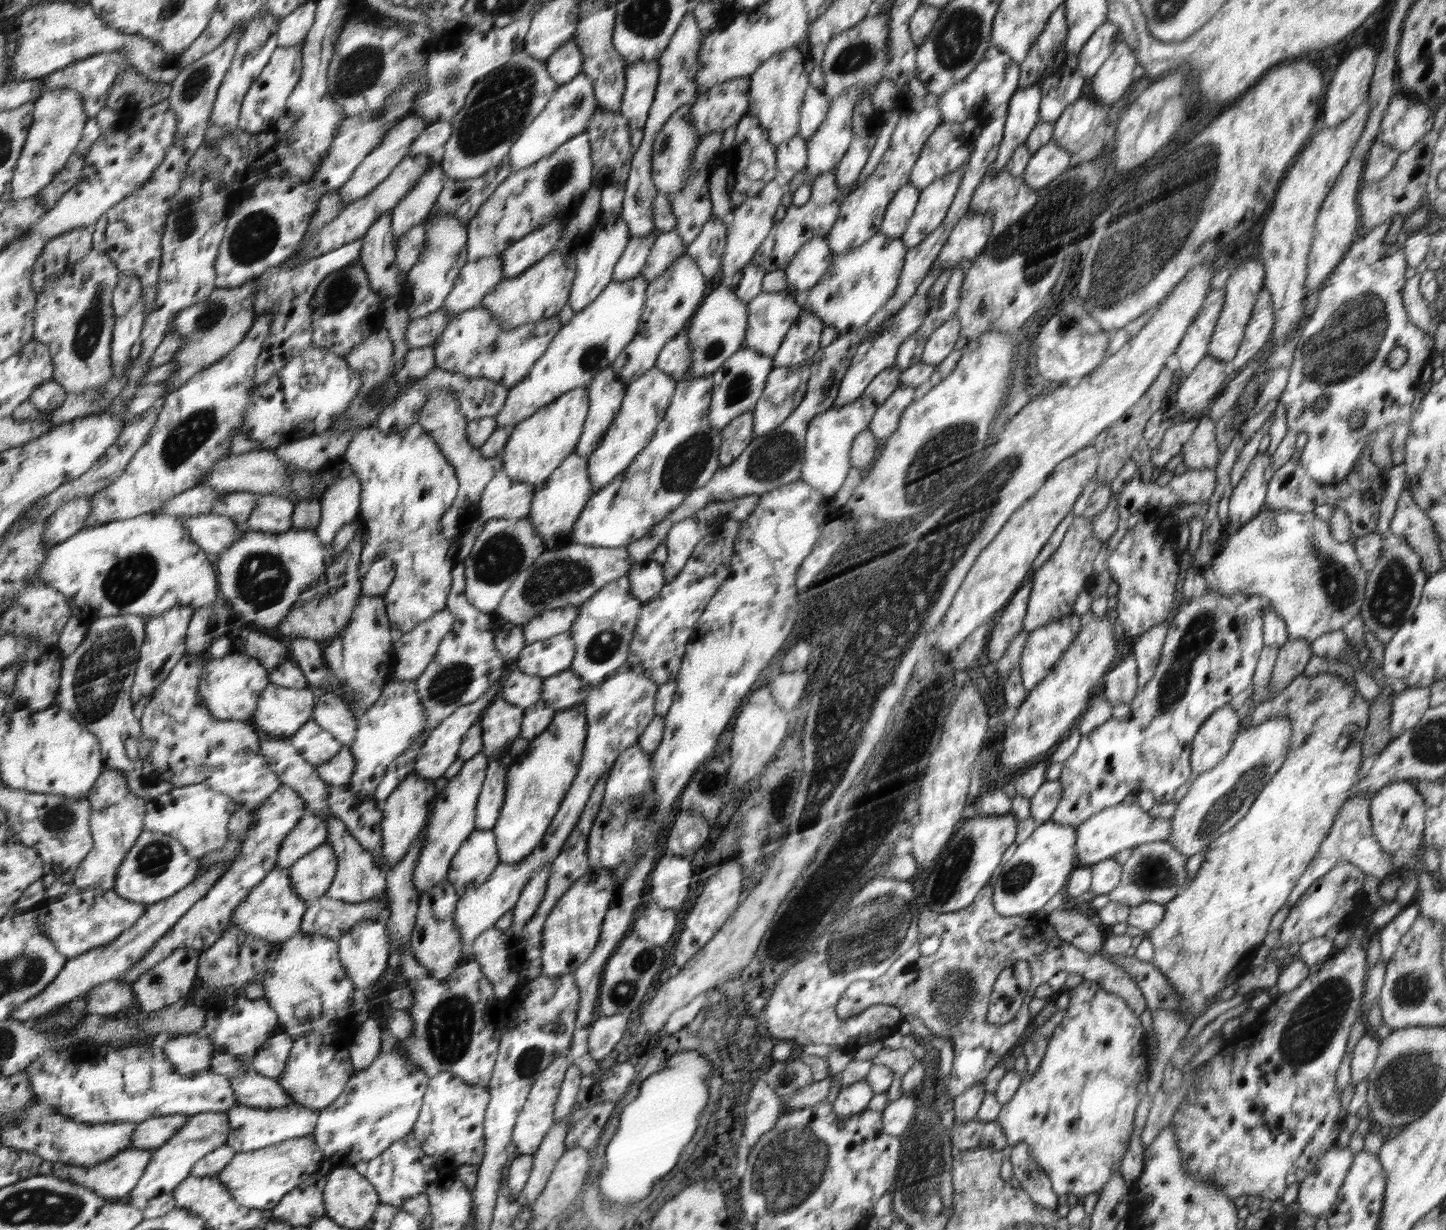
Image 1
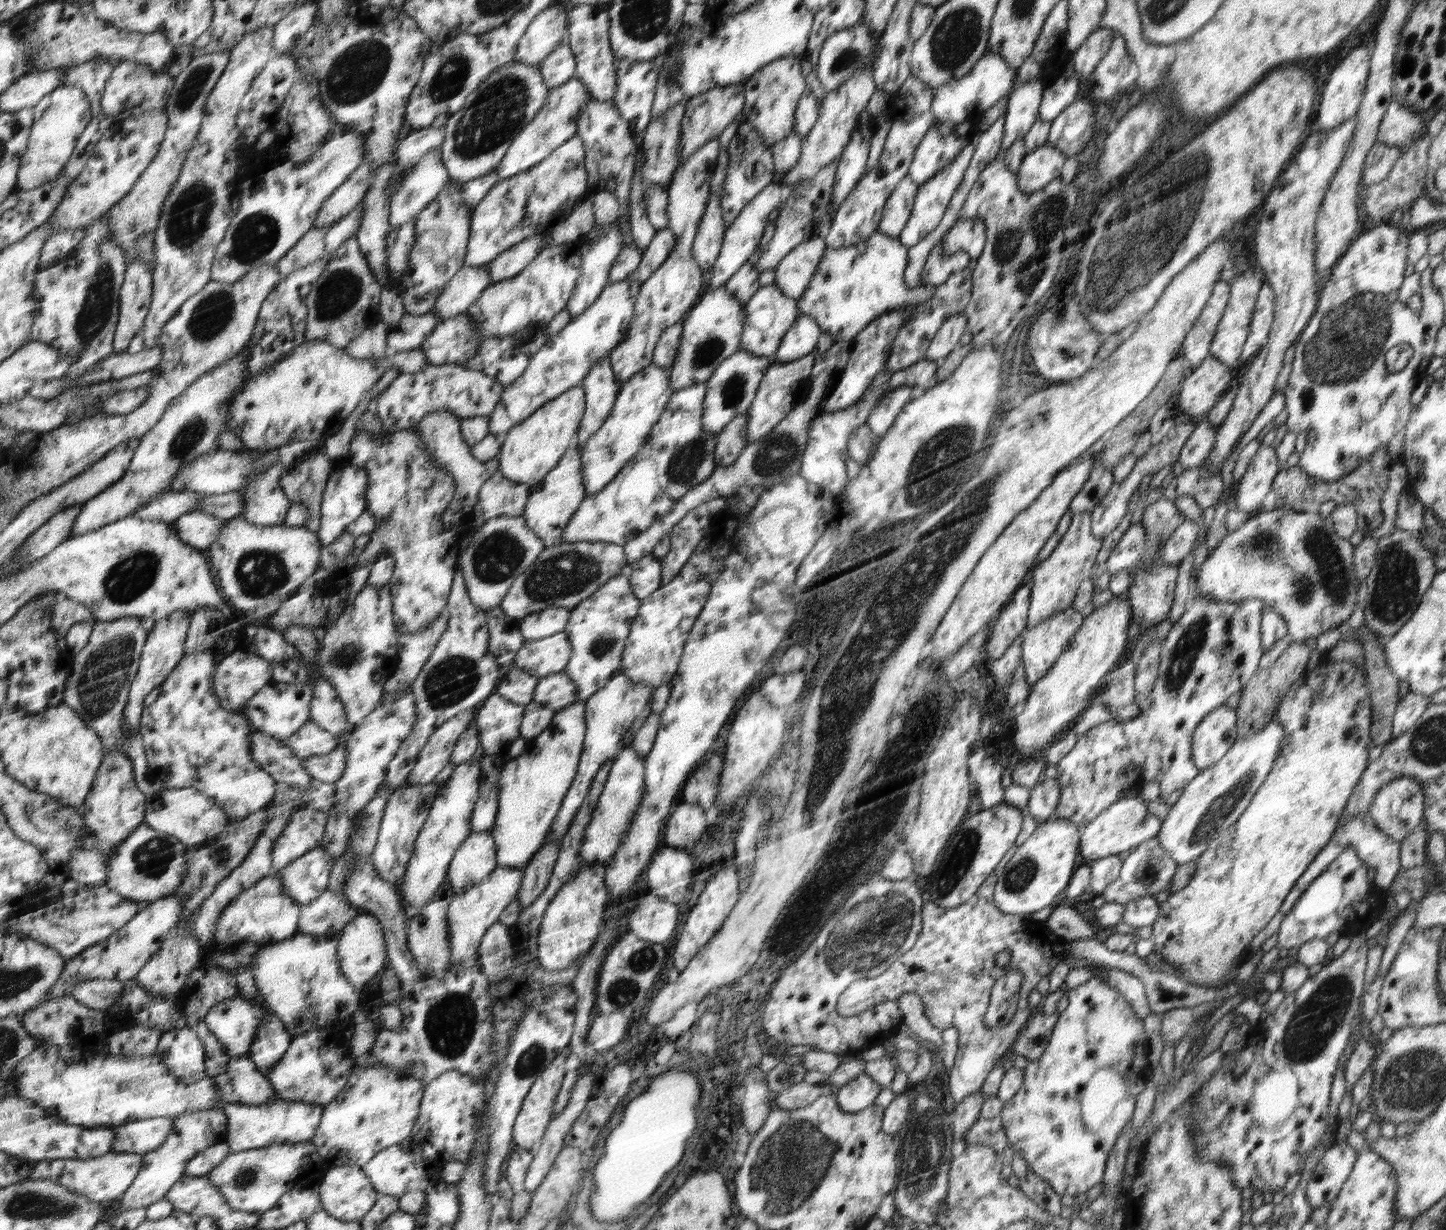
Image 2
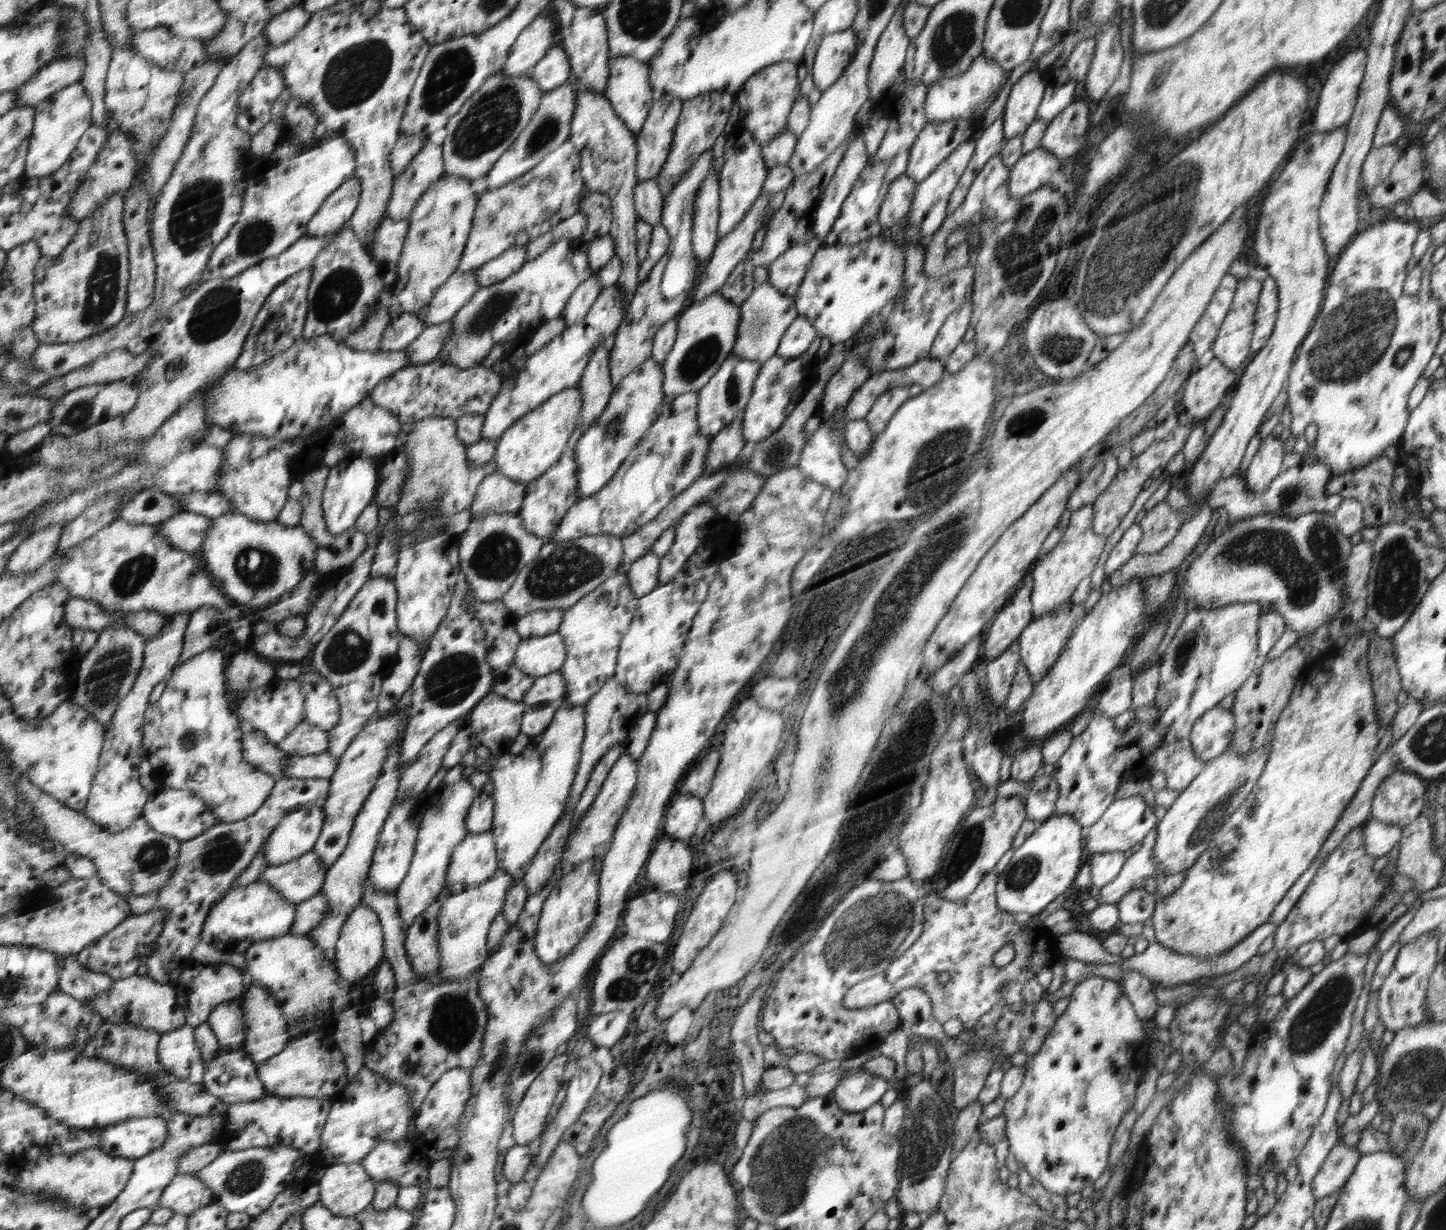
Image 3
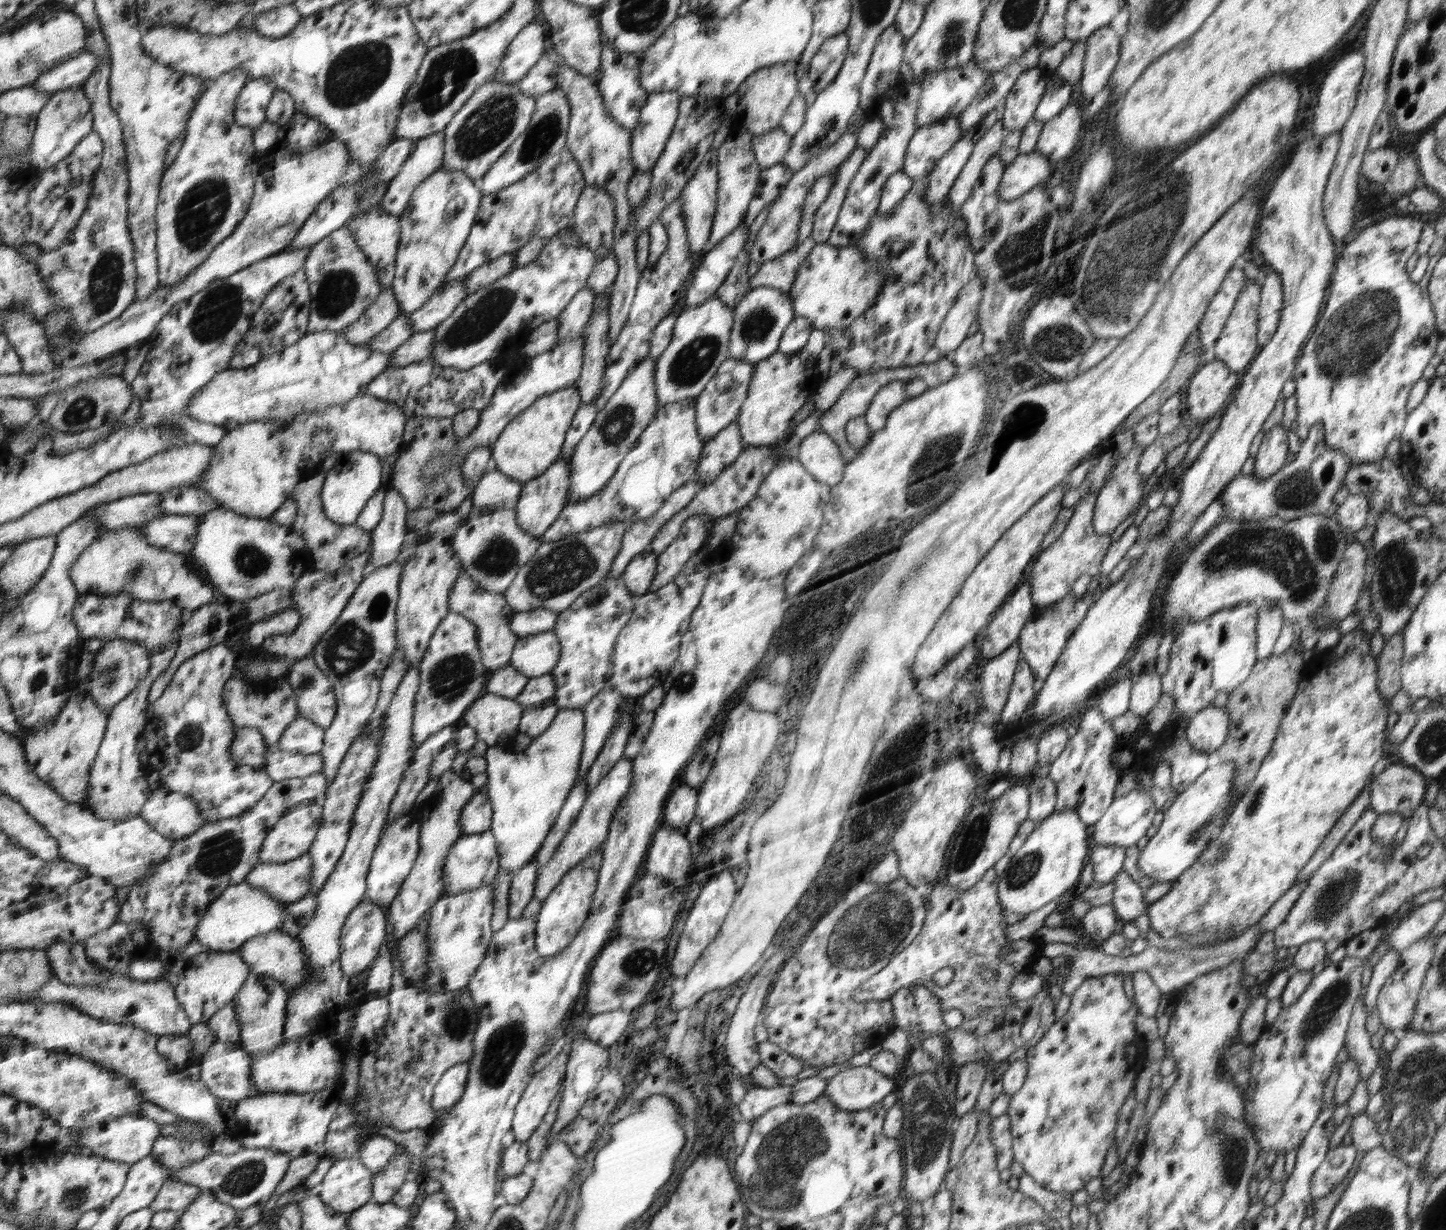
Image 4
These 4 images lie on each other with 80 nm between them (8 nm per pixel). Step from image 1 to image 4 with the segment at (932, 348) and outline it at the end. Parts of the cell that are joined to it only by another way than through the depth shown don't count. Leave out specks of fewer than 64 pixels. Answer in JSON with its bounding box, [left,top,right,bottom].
[933,278,983,358]

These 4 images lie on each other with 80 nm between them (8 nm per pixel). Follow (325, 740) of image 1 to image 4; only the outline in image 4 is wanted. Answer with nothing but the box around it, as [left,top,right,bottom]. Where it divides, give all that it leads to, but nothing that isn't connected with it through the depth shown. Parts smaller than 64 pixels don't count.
[274,716,324,755]

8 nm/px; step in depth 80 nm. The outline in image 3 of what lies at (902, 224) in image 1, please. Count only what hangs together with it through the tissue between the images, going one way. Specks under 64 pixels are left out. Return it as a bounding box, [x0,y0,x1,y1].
[878,174,917,228]

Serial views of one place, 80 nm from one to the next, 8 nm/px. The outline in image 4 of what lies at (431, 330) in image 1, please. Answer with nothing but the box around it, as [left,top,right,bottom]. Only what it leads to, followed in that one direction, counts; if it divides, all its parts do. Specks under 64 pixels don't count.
[368,310,414,353]

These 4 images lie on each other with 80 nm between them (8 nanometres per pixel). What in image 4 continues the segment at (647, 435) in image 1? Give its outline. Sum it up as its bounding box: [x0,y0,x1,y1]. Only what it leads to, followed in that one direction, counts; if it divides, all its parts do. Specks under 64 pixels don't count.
[570,356,658,503]

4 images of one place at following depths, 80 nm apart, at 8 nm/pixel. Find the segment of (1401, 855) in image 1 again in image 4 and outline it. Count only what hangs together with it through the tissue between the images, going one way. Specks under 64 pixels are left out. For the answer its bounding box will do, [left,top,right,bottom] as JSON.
[1370,763,1429,819]

